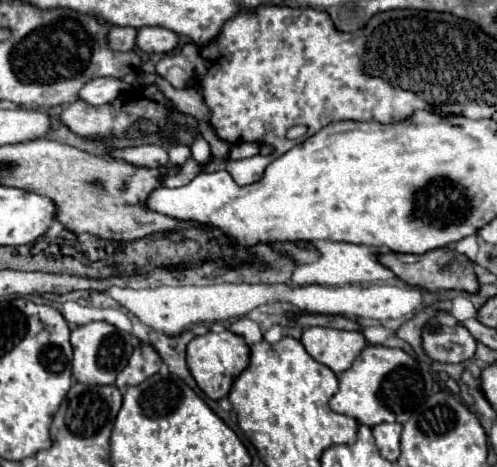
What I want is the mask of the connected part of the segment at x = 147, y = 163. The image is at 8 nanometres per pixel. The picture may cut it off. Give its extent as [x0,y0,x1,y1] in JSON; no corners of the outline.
[114,145,168,169]

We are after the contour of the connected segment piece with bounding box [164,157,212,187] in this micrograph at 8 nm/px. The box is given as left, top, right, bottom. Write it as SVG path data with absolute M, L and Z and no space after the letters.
M192 157L186 159L186 161L180 165L178 173L174 173L174 175L170 175L170 177L164 179L164 185L166 185L166 187L182 187L182 185L190 183L198 173L202 173L202 169L204 169L210 161L212 161L212 157L210 157L208 161L204 161L204 163L198 163L198 161L194 161Z

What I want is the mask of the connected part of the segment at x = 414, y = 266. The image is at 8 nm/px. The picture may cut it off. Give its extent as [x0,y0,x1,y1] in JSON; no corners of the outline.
[380,249,480,293]

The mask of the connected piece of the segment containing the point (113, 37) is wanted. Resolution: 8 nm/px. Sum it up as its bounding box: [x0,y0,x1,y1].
[108,27,136,51]

